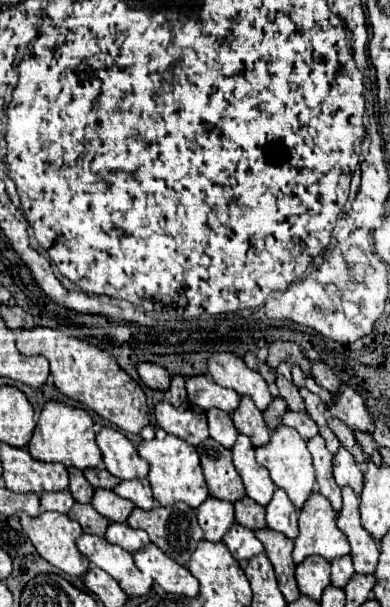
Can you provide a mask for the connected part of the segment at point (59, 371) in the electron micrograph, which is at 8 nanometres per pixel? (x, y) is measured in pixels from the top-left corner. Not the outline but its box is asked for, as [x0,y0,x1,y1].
[17,326,149,434]

